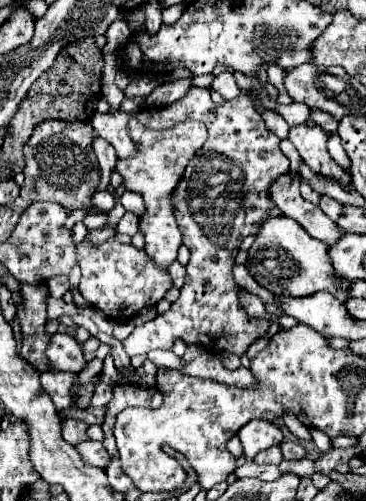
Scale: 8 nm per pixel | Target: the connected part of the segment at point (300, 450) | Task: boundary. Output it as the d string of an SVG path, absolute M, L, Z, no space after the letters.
M283 442L279 446L285 459L298 460L306 454L306 450L300 442Z

